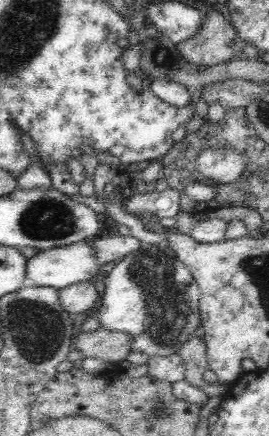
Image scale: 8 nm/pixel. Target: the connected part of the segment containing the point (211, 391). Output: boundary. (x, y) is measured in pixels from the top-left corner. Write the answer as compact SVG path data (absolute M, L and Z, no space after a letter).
M194 336L190 342L186 342L178 350L178 354L183 358L185 364L183 380L190 386L201 390L208 397L223 396L227 392L225 385L211 384L204 379L204 372L209 369L204 339L198 340Z

